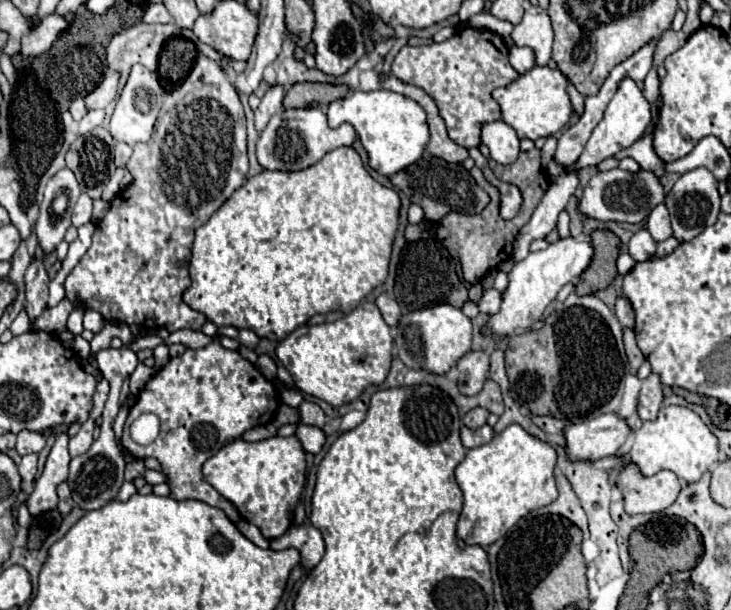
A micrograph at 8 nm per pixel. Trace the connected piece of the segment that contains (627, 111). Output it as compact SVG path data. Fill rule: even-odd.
M624 79L622 85L618 87L616 95L608 103L608 109L604 113L604 119L594 127L592 137L588 139L588 143L584 147L584 153L578 159L578 163L572 165L570 169L564 169L552 160L548 165L548 174L559 176L566 173L566 171L579 172L582 168L588 167L588 165L598 165L604 159L614 157L618 151L628 149L634 141L638 141L640 135L644 133L644 129L648 127L648 123L650 123L650 105L648 105L648 101L642 97L642 91L636 87L636 83L632 79Z

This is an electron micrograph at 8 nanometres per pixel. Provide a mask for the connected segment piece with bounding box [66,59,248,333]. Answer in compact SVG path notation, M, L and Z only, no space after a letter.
M208 59L196 61L184 85L166 95L152 139L134 147L126 167L134 181L110 201L108 213L98 221L90 249L66 277L66 297L74 301L74 295L80 295L84 307L102 313L112 323L134 323L146 331L158 327L166 327L170 333L178 329L196 331L206 317L182 301L182 293L190 285L188 263L194 231L246 183L248 173L244 109L218 63Z

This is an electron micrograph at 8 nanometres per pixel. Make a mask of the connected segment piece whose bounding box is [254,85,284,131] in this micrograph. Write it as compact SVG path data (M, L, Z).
M270 85L270 89L264 93L260 107L254 111L254 121L256 129L262 131L268 123L268 119L282 109L282 99L284 99L284 87L282 85Z

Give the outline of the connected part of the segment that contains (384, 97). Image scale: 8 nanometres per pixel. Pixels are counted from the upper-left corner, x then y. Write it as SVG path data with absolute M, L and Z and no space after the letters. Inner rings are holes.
M376 89L376 91L368 91L368 93L352 91L344 99L332 101L328 105L326 115L328 115L330 127L350 123L356 129L356 135L368 153L370 167L386 177L390 177L390 175L406 169L414 161L418 161L430 139L424 109L416 101L412 101L404 95L398 95L394 91L384 91L384 89Z

